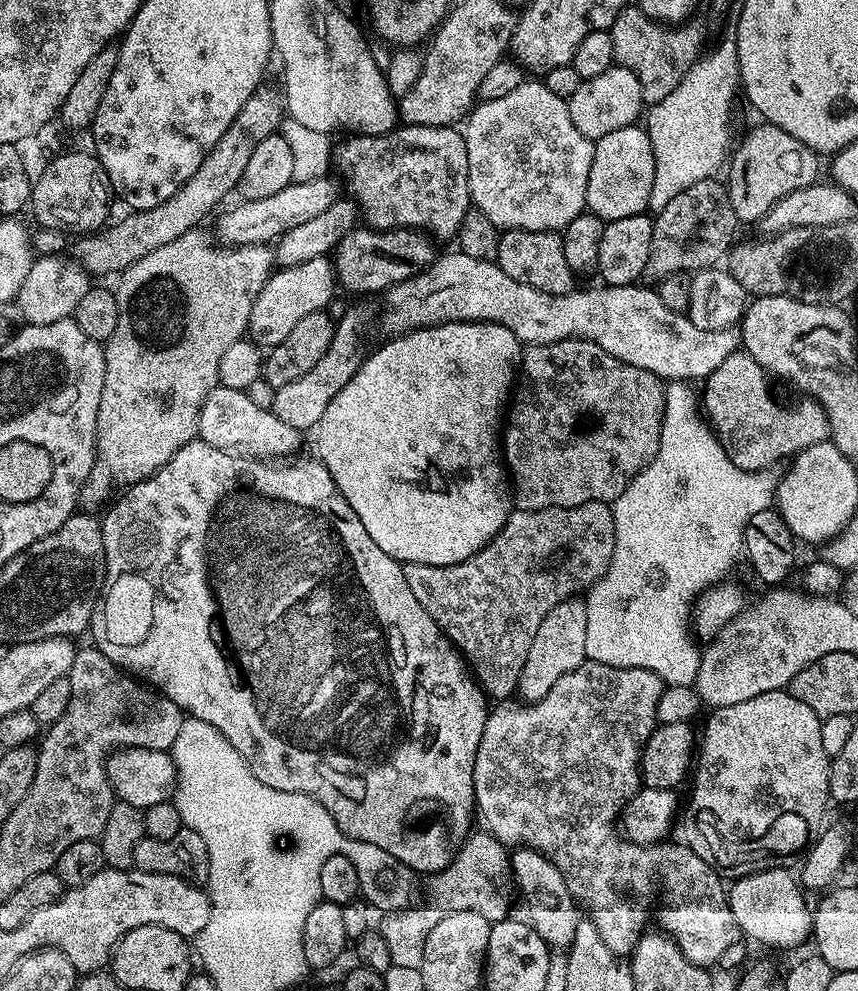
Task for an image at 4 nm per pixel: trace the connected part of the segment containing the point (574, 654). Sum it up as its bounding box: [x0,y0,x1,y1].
[518,599,586,702]

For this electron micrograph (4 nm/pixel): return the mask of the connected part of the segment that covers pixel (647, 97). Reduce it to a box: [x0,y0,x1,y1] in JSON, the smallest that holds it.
[611,6,704,105]

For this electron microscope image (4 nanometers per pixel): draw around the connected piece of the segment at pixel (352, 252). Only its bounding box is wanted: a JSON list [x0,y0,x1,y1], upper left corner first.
[334,228,438,293]

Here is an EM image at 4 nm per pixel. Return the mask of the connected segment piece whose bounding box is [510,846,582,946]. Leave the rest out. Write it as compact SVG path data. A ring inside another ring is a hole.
M520 846L511 853L510 872L516 875L516 884L520 887L525 902L528 903L528 912L532 915L530 917L532 929L543 940L551 941L552 936L557 936L561 940L557 940L561 945L571 944L574 930L578 930L578 922L582 919L582 912L579 912L581 909L578 907L578 901L566 886L558 866L554 866L554 862L547 860L538 850Z

